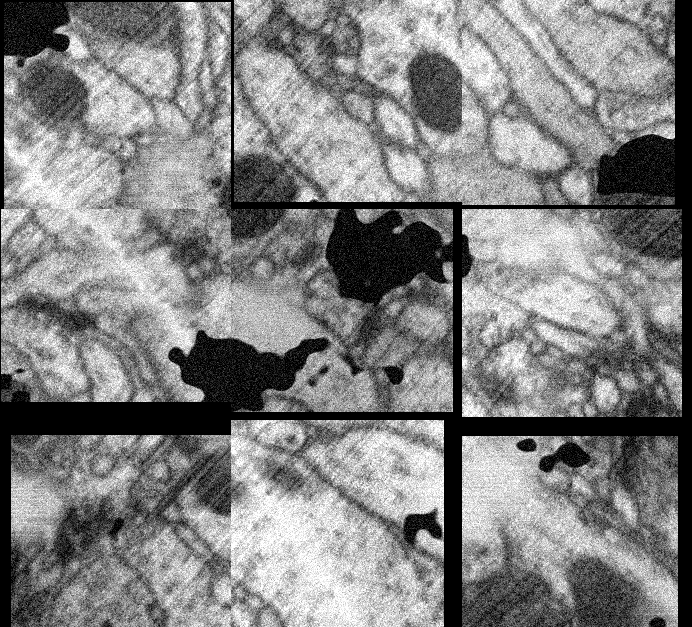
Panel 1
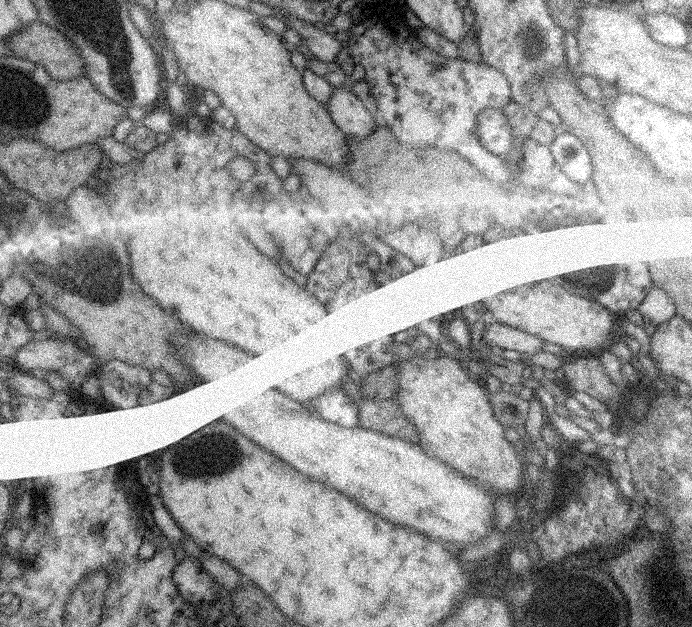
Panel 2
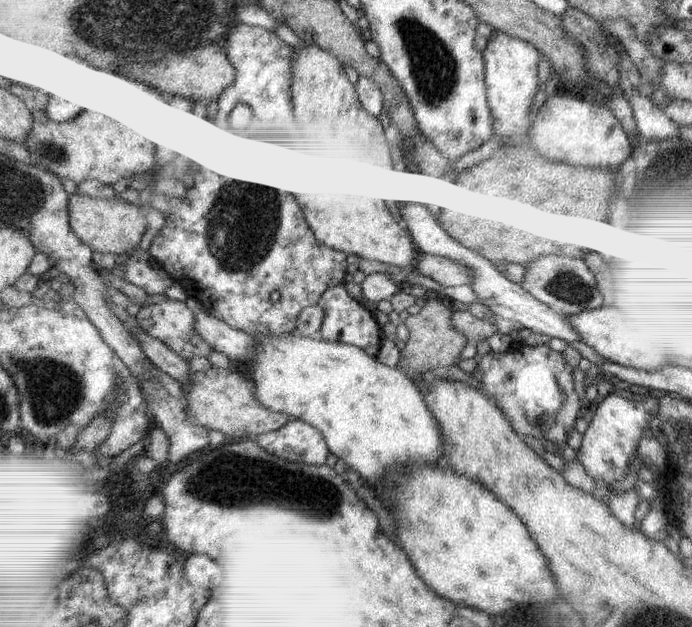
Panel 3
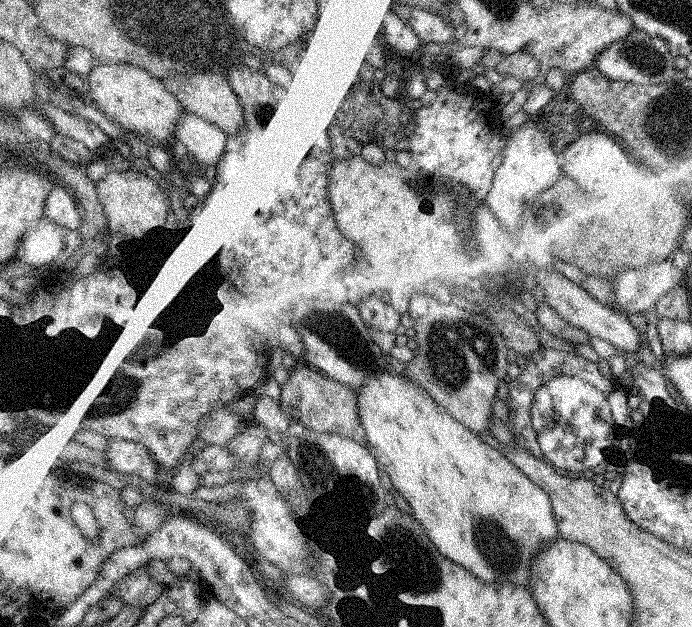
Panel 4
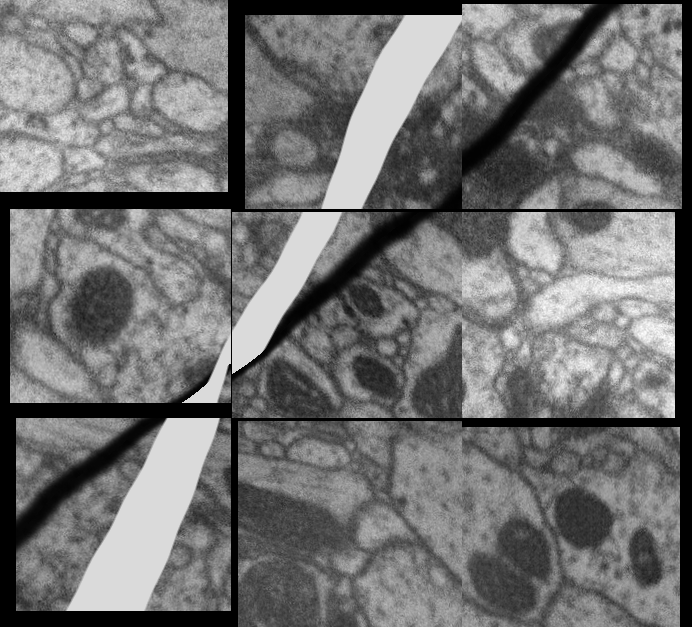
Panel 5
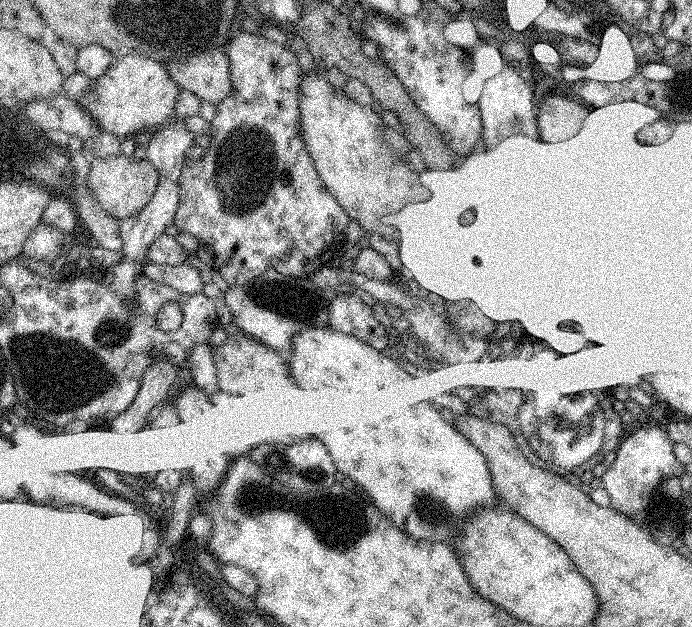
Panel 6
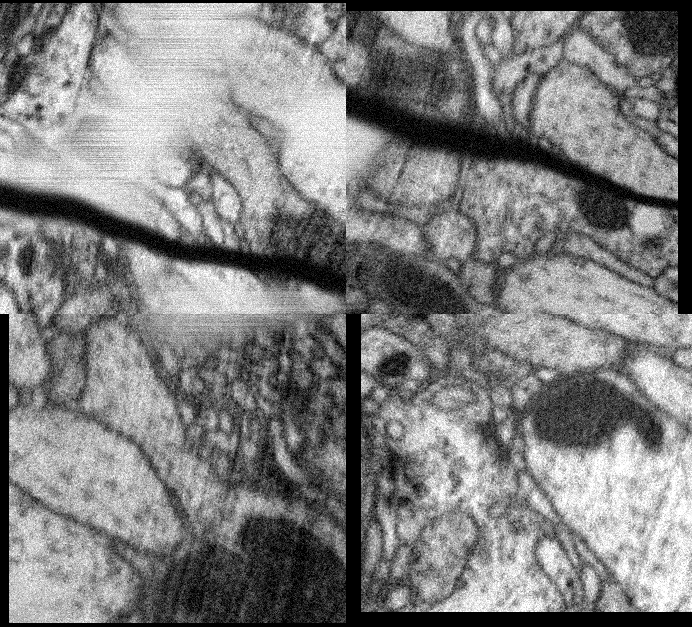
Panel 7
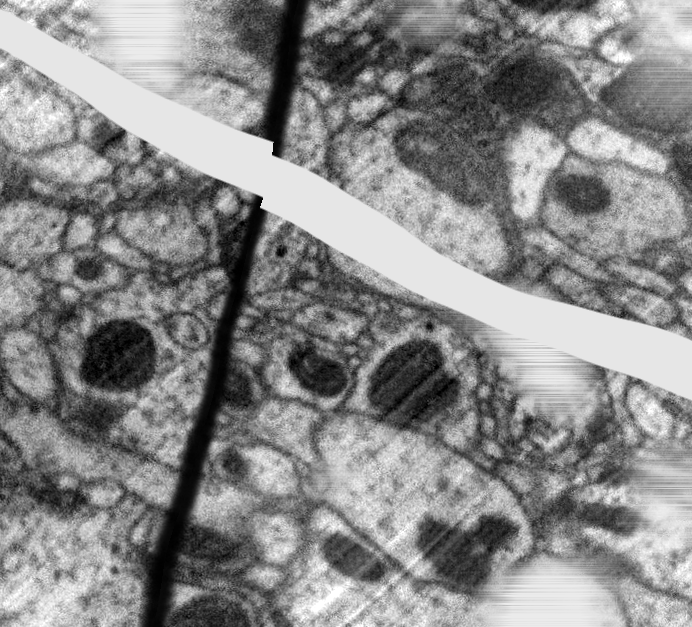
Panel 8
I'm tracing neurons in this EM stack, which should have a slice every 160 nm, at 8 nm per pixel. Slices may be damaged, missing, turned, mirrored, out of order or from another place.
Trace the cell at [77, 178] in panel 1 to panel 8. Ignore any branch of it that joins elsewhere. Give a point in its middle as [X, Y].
[168, 233]

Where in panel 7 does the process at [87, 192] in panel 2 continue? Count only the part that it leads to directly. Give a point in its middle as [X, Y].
[452, 235]

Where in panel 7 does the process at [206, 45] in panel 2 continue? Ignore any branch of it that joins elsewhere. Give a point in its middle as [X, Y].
[625, 164]

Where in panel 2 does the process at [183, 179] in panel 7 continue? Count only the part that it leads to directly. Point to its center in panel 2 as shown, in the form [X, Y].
[495, 130]

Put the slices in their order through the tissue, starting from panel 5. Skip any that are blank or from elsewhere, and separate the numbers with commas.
5, 8, 4, 6, 3, 1, 7, 2

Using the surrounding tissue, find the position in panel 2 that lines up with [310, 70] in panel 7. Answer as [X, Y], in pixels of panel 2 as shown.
[646, 33]

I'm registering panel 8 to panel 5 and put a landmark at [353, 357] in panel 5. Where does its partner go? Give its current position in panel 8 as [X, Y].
[307, 365]

